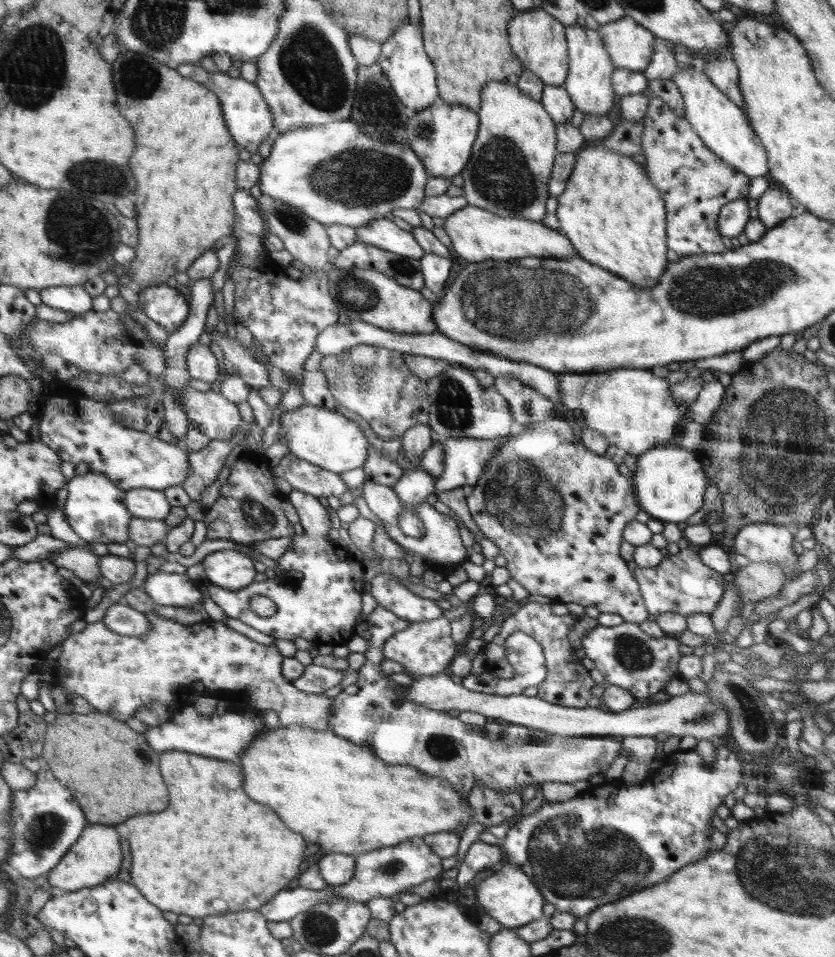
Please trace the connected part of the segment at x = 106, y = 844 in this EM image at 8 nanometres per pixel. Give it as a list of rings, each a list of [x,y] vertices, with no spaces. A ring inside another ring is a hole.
[[[90,826],[84,831],[84,838],[72,845],[72,854],[67,854],[63,860],[47,875],[50,886],[74,892],[88,887],[98,886],[116,876],[122,866],[122,850],[120,850],[120,836],[112,826]]]

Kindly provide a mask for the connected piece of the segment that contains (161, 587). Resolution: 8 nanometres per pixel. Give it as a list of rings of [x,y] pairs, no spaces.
[[[157,571],[143,582],[144,592],[158,605],[203,605],[198,585],[186,573]]]

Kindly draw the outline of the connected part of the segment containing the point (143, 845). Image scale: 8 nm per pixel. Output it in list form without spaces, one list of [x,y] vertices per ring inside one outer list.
[[[174,750],[160,754],[160,766],[164,766],[164,782],[172,790],[172,806],[160,814],[140,814],[124,822],[132,852],[130,882],[144,890],[160,910],[204,918],[216,914],[220,908],[212,902],[222,900],[226,912],[258,911],[298,876],[306,848],[304,838],[284,826],[272,808],[244,794],[240,763]]]

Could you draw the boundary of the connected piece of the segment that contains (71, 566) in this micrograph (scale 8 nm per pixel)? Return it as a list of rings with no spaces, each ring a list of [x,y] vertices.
[[[64,547],[49,556],[49,561],[60,568],[71,570],[78,581],[92,586],[101,576],[99,557],[92,552],[76,547]]]

